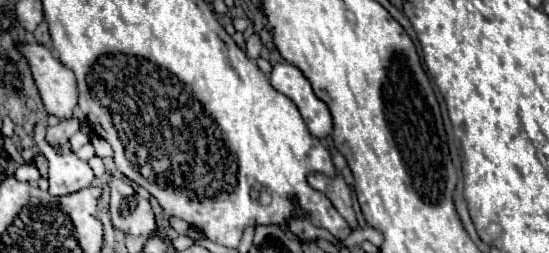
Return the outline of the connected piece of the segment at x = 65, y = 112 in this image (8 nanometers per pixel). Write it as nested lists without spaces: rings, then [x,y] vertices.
[[[16,43],[16,49],[30,65],[46,111],[60,119],[70,119],[78,105],[74,73],[40,43]]]

